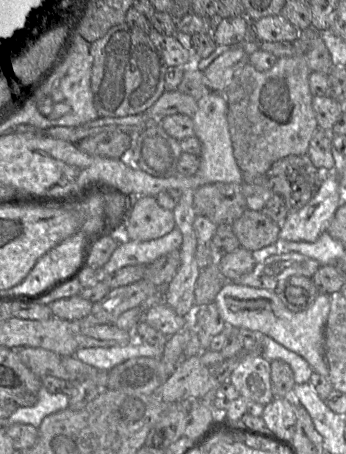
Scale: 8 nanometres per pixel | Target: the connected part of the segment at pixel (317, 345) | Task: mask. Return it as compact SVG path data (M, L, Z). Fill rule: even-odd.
M227 281L217 294L214 304L229 328L247 328L271 337L303 357L315 373L328 379L328 366L324 355L324 326L330 310L329 294L318 294L307 309L293 312L282 303L274 291Z

